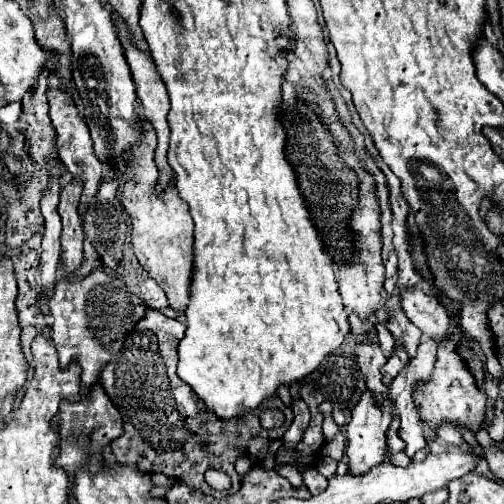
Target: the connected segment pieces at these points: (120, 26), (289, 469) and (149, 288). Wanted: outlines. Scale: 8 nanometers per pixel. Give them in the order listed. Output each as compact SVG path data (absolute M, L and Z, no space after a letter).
M115 20L115 26L117 26L117 34L119 34L119 40L125 48L125 58L129 62L129 68L131 68L131 76L133 76L133 82L135 82L135 88L137 88L137 96L143 104L143 116L147 120L151 120L155 132L157 132L157 148L155 148L155 162L157 166L161 168L161 176L159 176L159 184L157 184L157 192L163 192L163 188L169 184L173 172L171 172L171 166L167 164L167 148L169 148L169 124L167 124L167 112L169 112L169 98L167 98L167 90L165 90L165 84L161 80L161 76L157 74L157 68L151 60L149 54L133 48L131 44L131 34L127 30L127 24L121 22L121 20Z
M281 466L281 468L279 468L279 474L281 474L281 476L285 476L293 486L303 484L303 478L301 478L299 470L297 470L297 468L293 468L293 466Z
M151 278L139 284L139 298L143 300L145 306L149 306L153 310L163 310L169 306L165 292Z

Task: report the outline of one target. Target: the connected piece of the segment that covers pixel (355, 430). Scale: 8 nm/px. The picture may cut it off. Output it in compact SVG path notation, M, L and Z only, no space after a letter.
M363 392L359 402L355 404L351 412L351 422L347 424L345 436L347 436L347 458L349 458L349 474L361 476L365 474L371 466L377 466L385 460L385 450L387 450L387 428L393 420L393 400L385 400L385 408L377 408L377 400L373 400L371 392Z

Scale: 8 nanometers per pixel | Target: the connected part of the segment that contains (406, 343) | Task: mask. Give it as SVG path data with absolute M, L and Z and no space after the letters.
M401 308L389 310L387 312L387 330L391 332L391 336L395 338L395 342L407 350L409 356L415 356L415 350L421 342L421 330L409 322L409 318L405 316L405 312Z

